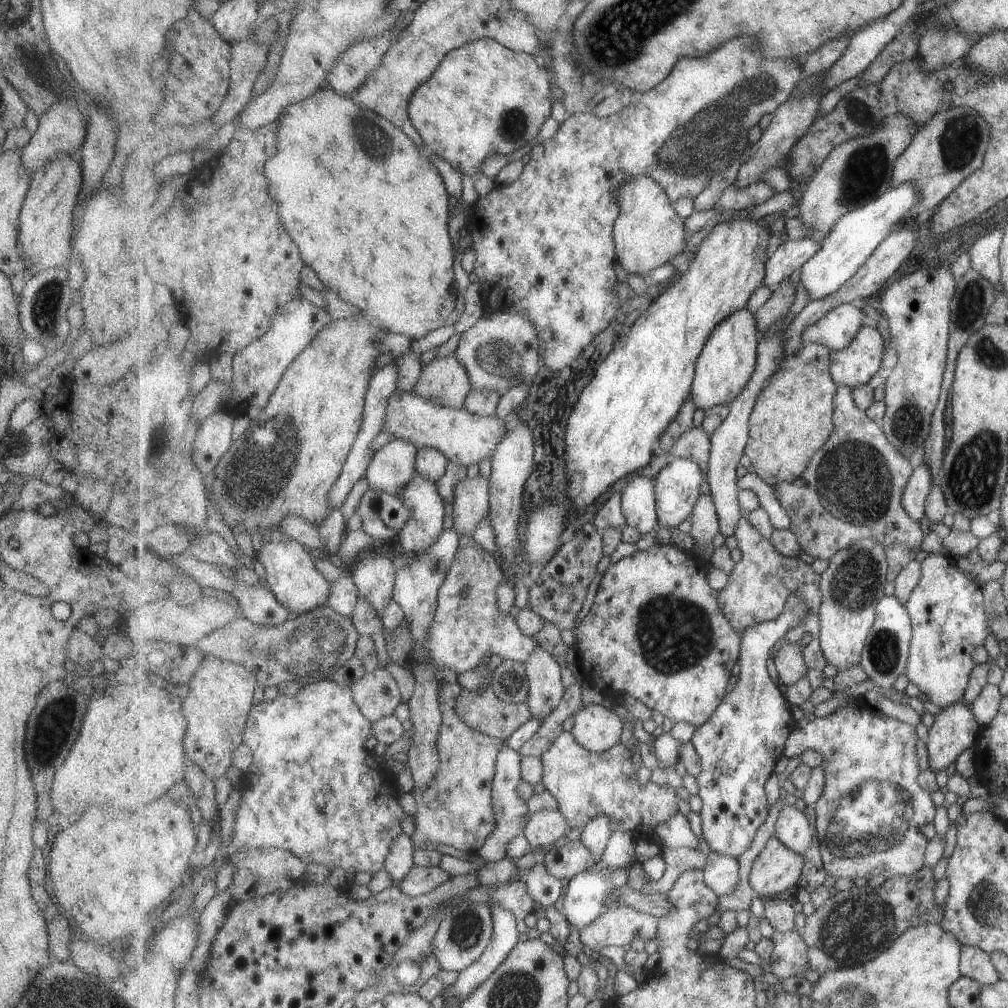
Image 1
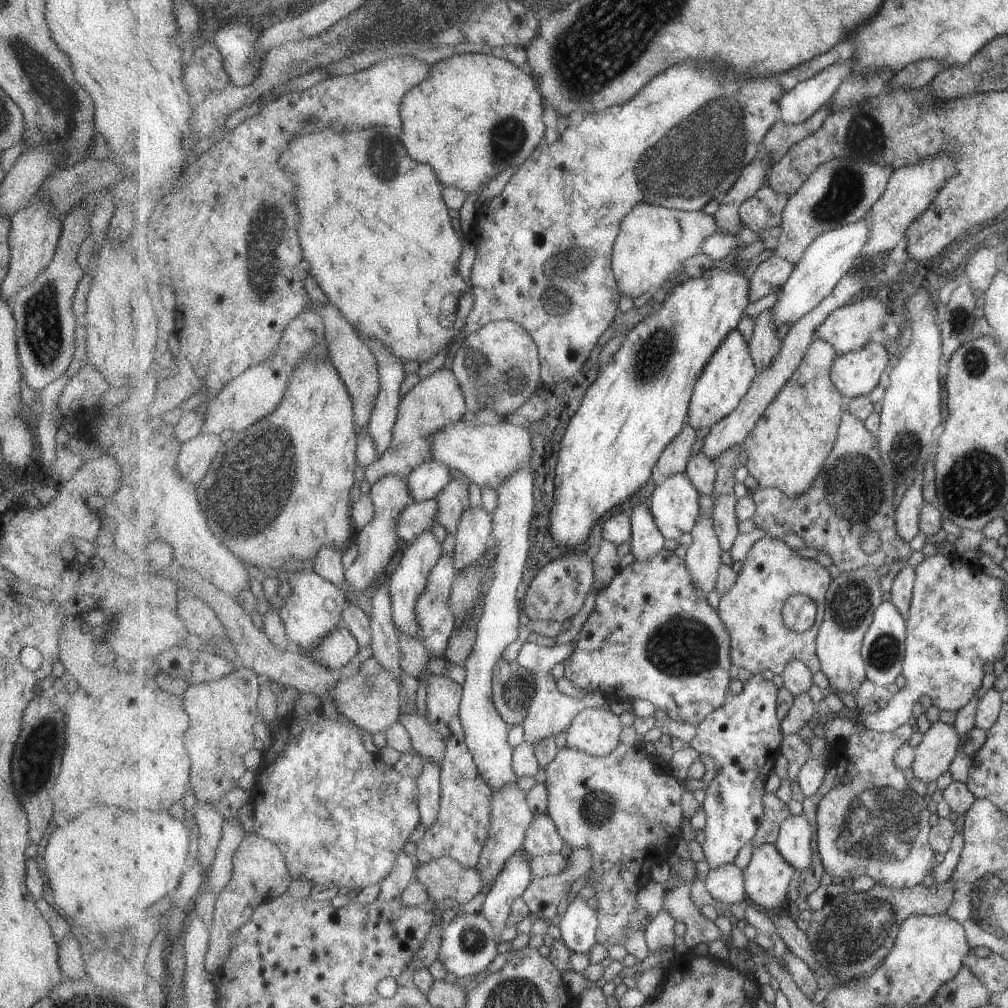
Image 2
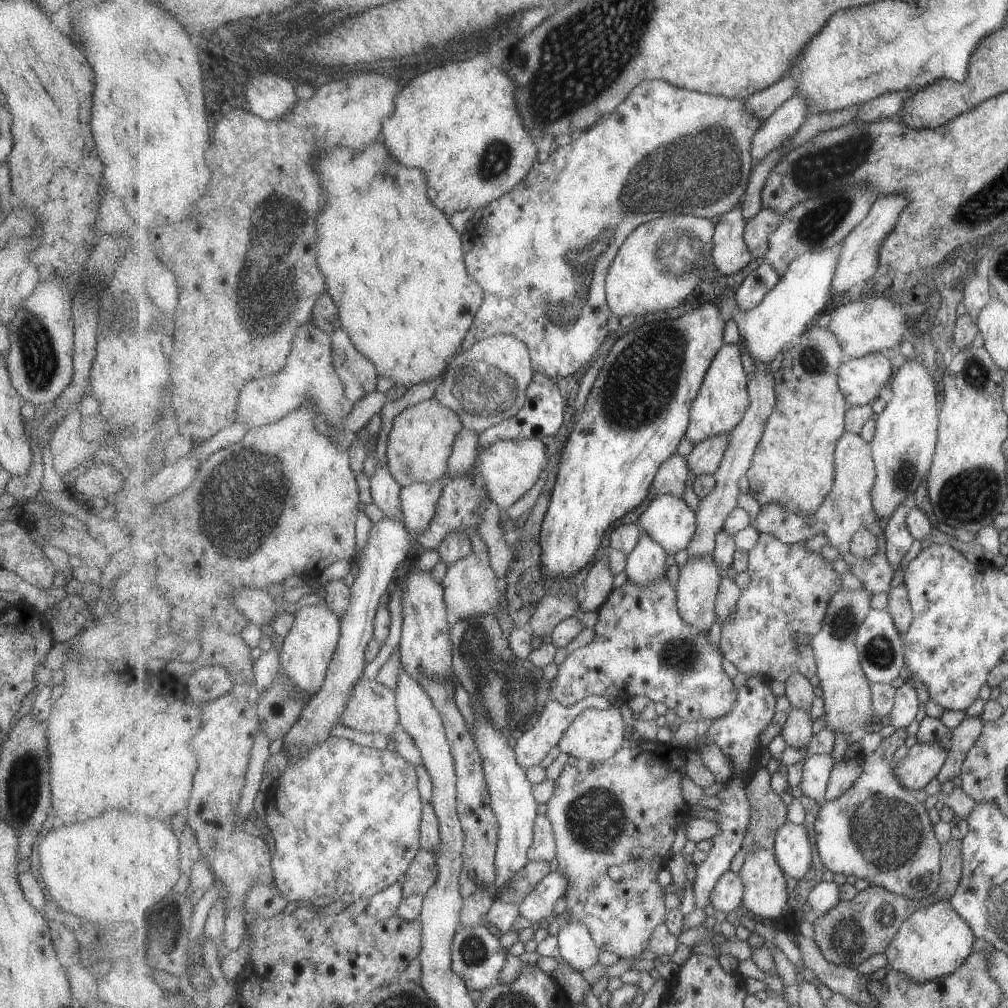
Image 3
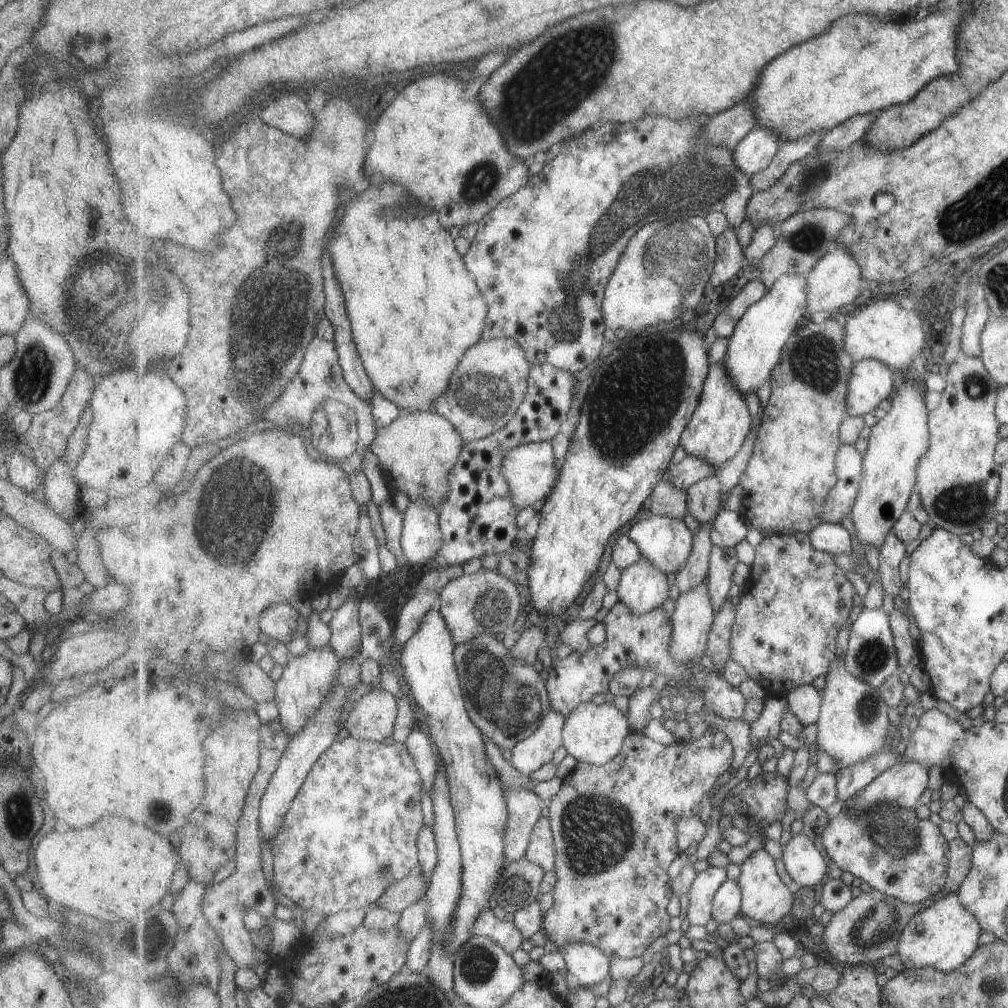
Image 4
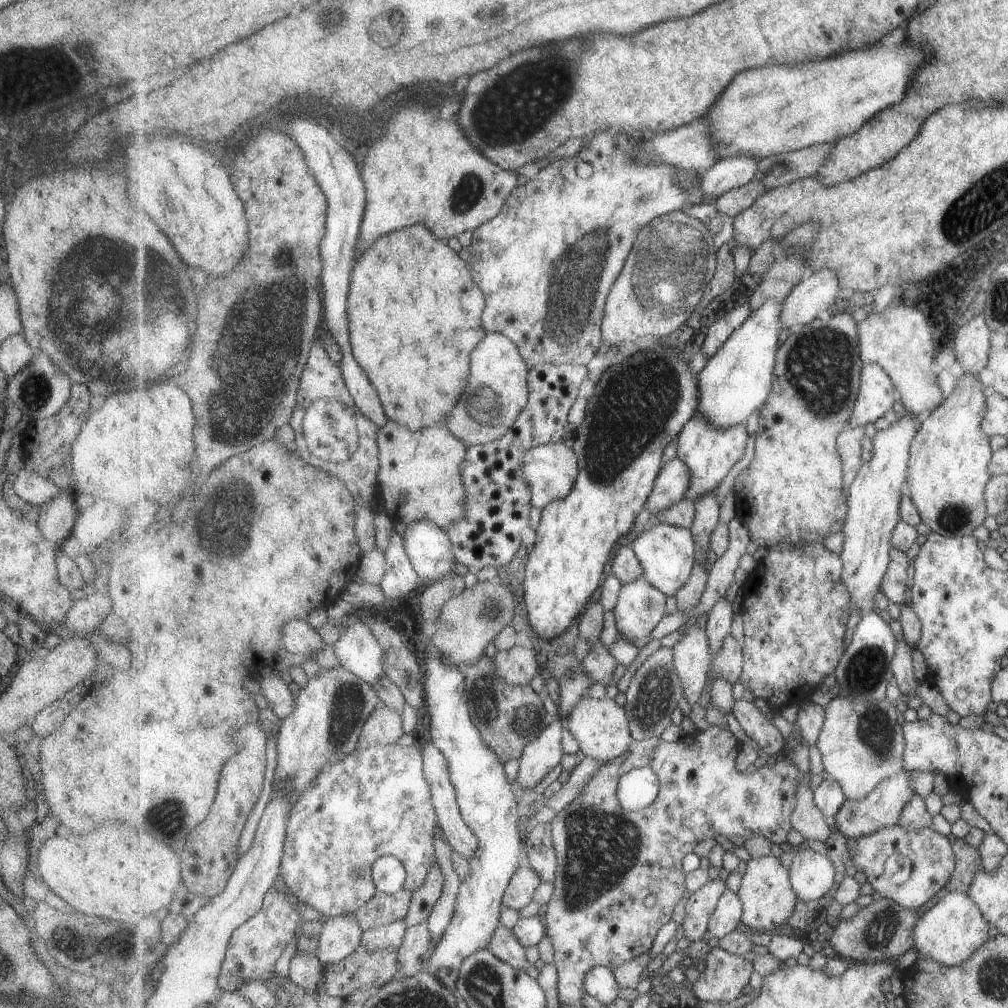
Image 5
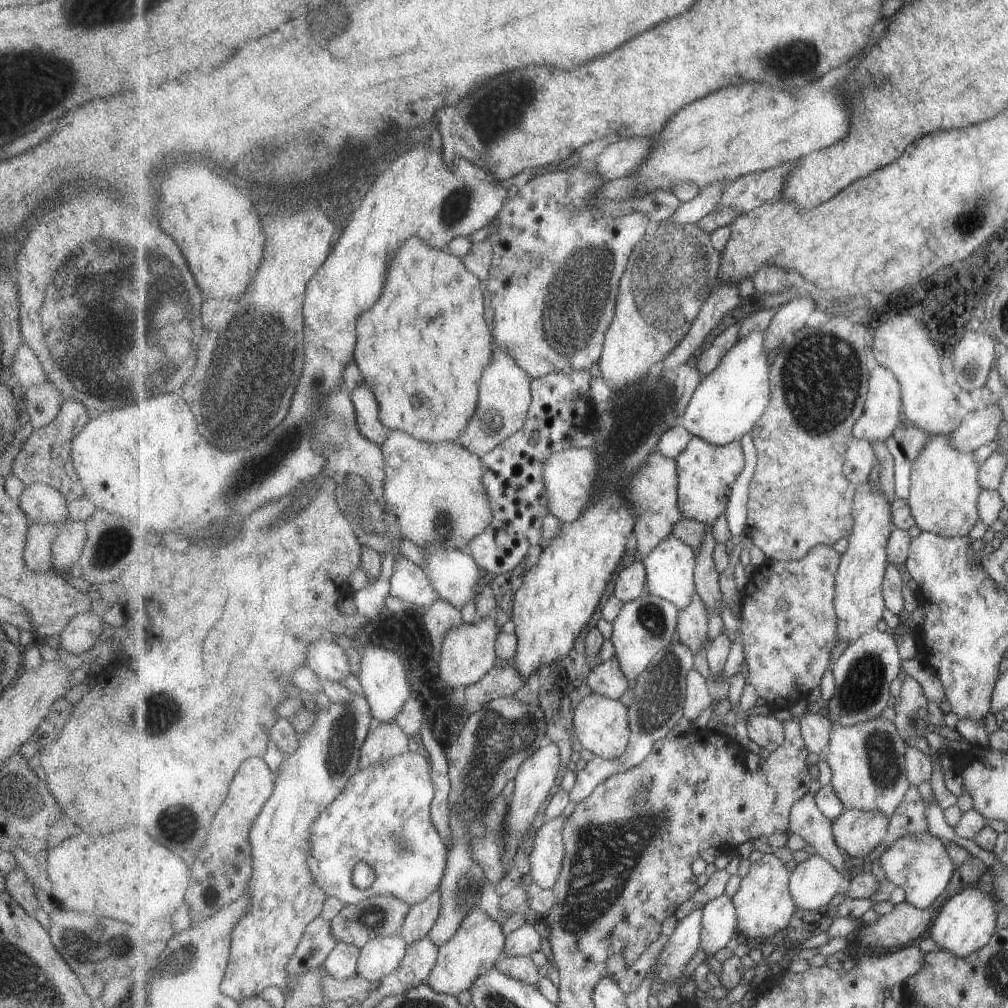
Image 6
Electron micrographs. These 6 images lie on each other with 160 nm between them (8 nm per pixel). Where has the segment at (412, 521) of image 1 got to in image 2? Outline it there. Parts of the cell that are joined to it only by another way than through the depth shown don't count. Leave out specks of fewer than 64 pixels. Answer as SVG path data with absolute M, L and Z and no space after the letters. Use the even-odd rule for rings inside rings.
M429 528L427 532L423 532L419 538L415 538L413 542L409 543L399 560L397 569L388 578L396 626L401 628L405 634L415 636L417 639L419 639L419 620L418 615L415 614L415 606L419 603L419 596L427 589L431 570L435 569L435 564L439 558L442 558L443 548L441 548L441 544L442 542L435 538L435 534Z

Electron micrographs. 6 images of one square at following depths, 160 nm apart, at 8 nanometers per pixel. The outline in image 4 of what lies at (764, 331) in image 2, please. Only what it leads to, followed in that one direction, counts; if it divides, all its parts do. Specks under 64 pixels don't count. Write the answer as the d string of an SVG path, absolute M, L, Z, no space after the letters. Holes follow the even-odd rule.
M760 424L748 434L739 454L736 454L731 460L724 462L723 465L717 468L717 475L721 479L724 488L723 498L725 494L729 494L733 490L733 486L740 484L741 475L747 470L747 465L751 460L751 456L753 456L759 429ZM713 523L700 524L699 533L694 535L694 549L686 567L676 575L675 584L680 594L692 591L710 574L710 558L715 547L712 541Z

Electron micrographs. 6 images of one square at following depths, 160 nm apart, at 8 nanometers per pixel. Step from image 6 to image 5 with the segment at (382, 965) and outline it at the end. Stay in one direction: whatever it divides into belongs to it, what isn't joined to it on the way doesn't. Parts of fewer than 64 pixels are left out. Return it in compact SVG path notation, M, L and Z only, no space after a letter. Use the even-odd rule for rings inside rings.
M403 918L395 920L391 924L369 928L364 931L362 944L365 944L369 950L377 950L377 948L400 950L403 946L403 940L405 940L407 928Z

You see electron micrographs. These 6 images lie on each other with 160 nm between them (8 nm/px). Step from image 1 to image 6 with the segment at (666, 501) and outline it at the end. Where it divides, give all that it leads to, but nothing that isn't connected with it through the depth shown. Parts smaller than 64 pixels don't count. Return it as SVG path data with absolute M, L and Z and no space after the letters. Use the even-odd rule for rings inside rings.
M671 533L644 558L643 563L648 572L646 591L651 595L671 601L684 611L697 594L694 577L698 564L696 550Z

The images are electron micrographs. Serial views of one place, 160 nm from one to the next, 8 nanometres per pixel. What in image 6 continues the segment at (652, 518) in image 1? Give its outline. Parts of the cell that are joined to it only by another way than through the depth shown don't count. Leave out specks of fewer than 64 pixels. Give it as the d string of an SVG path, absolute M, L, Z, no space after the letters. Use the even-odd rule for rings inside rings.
M645 591L634 601L624 603L613 622L611 641L619 659L621 670L628 680L634 683L638 676L653 662L654 658L666 649L678 630L680 608L667 599L651 595Z

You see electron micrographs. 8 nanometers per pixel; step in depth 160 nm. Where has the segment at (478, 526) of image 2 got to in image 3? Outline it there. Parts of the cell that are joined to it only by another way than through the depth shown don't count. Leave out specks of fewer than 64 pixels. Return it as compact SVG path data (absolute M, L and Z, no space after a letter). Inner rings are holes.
M471 552L467 558L461 558L449 567L447 575L443 580L444 599L450 624L457 624L459 620L467 620L481 614L497 614L499 602L501 602L500 591L504 589L502 578L495 574L491 568L490 555L488 552Z

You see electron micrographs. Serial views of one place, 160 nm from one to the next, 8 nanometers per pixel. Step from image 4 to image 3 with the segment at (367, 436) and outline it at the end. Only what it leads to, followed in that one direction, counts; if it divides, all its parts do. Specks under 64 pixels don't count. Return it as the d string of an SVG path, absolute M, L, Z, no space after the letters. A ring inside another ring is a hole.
M313 322L299 326L291 346L290 358L287 358L287 366L279 374L255 378L243 386L242 394L238 397L238 417L235 423L245 424L250 429L265 427L299 408L305 398L317 400L317 406L329 425L339 424L341 418L350 414L355 406L345 398L345 384L334 366L332 336Z

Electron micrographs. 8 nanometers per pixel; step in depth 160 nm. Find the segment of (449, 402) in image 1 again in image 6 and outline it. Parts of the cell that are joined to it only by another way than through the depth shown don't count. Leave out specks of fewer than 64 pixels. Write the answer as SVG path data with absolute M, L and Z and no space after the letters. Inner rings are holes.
M391 431L381 447L385 455L388 508L398 518L404 538L419 547L440 543L469 552L469 543L494 518L483 484L482 458L458 442L432 443L403 431Z

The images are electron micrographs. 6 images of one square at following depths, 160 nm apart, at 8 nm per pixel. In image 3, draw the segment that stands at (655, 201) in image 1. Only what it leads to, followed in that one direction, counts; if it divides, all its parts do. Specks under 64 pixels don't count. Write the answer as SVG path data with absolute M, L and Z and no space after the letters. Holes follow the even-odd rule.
M667 215L661 218L653 219L652 221L647 221L646 223L638 226L627 240L624 242L624 246L621 250L619 250L618 257L615 258L613 265L610 269L610 274L607 278L607 293L609 306L611 306L611 311L618 317L623 318L623 316L629 316L629 314L637 314L637 316L643 316L643 314L647 314L647 312L660 312L661 310L671 310L671 308L675 308L675 306L679 306L679 304L683 304L685 300L687 300L688 294L691 294L699 284L701 284L701 280L703 275L700 273L701 270L707 270L708 259L713 258L714 249L715 249L715 241L714 236L716 233L716 225L711 222L710 219L706 219L705 217L698 217L695 215Z

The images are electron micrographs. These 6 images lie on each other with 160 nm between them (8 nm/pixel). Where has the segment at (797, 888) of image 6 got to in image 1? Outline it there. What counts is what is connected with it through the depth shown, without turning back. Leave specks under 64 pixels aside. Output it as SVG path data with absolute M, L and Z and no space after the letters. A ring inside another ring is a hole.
M802 804L788 806L782 810L776 824L779 840L795 852L803 855L811 848L815 830L809 818L802 812Z

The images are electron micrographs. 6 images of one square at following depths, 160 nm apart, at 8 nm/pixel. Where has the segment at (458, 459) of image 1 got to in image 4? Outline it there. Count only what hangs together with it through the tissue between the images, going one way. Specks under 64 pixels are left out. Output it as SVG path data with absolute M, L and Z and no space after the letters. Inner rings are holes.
M545 441L540 443L529 443L518 446L506 454L503 461L503 474L510 482L514 503L520 508L541 506L558 485L561 476L561 469L555 466L557 456L551 446L553 442Z

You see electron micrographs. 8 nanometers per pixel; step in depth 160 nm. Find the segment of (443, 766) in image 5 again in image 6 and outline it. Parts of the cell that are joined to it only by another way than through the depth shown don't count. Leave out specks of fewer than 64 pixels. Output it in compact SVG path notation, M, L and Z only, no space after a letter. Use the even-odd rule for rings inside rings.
M490 837L474 839L474 859L484 868L489 882L501 884L507 876L507 870L501 860L502 848L497 840Z

